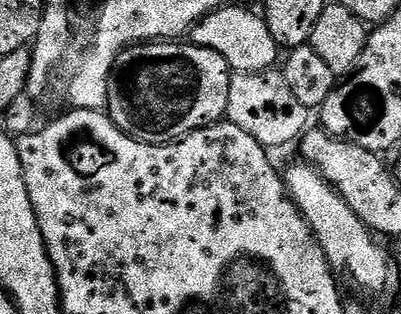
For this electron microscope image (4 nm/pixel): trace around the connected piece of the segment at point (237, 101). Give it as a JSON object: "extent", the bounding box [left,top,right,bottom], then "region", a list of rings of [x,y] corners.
{"extent":[227,70,310,149],"region":[[[279,70],[241,71],[233,74],[230,81],[227,122],[246,129],[263,147],[275,149],[275,147],[284,147],[287,143],[295,144],[304,132],[309,130],[308,115],[310,115],[309,108],[304,107],[302,101],[298,101],[298,97],[294,97],[294,93],[290,93],[290,85],[286,85],[283,74]]]}

